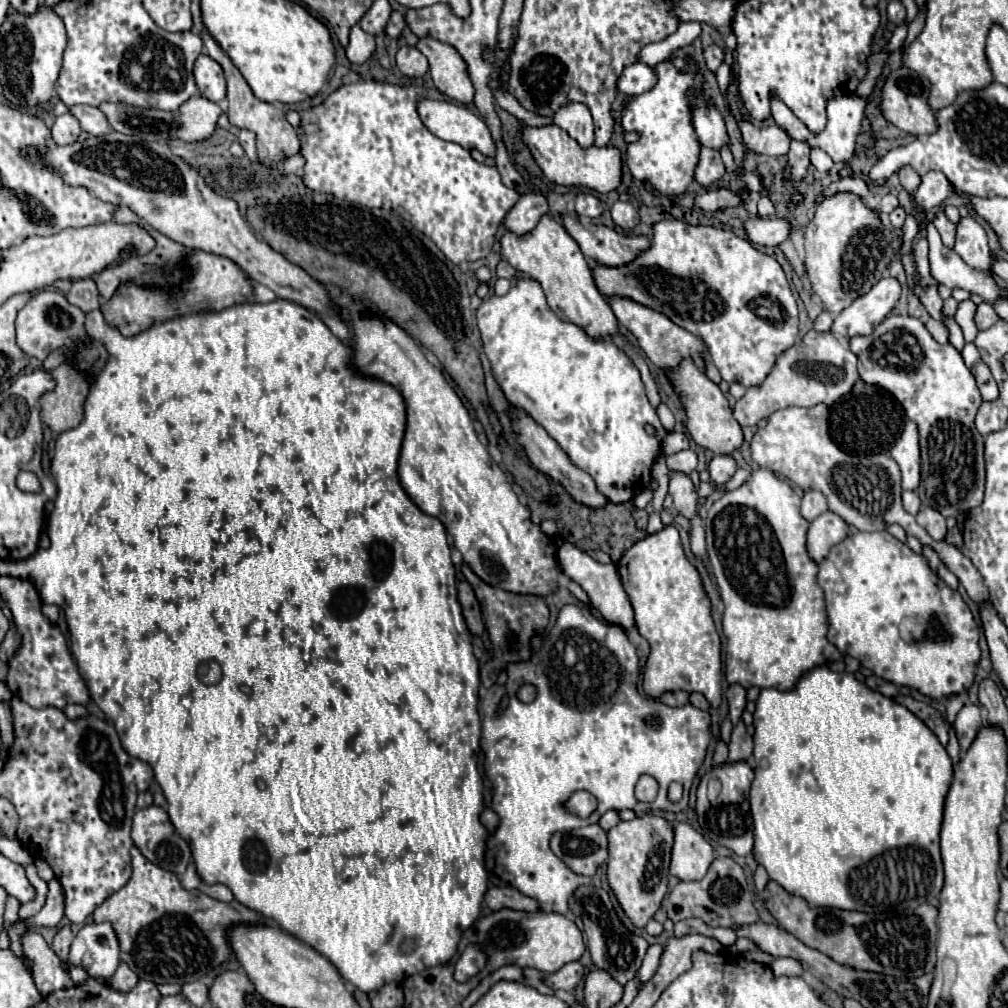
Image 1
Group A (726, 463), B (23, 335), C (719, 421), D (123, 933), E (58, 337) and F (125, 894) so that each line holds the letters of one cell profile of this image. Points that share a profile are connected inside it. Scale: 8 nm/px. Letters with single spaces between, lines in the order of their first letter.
A
B E
C
D F

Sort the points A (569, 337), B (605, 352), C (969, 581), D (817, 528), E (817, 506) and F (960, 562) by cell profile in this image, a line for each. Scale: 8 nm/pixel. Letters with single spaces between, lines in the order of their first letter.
A B
C F
D
E

